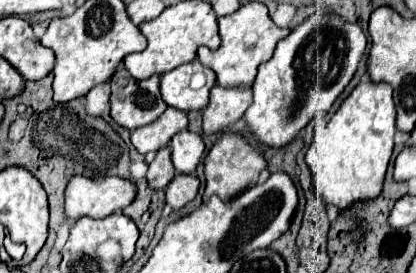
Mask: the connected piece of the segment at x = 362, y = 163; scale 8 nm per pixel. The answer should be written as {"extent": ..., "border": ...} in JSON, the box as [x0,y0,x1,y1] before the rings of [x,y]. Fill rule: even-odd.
{"extent":[306,81,396,209],"border":[[[374,81],[358,83],[354,91],[342,101],[340,109],[328,121],[322,139],[312,141],[306,153],[306,163],[314,177],[314,187],[318,195],[324,199],[324,203],[332,201],[338,209],[344,209],[352,201],[376,197],[382,191],[386,167],[394,147],[394,135],[396,135],[396,107],[392,101],[392,87],[388,83],[374,83]]]}

